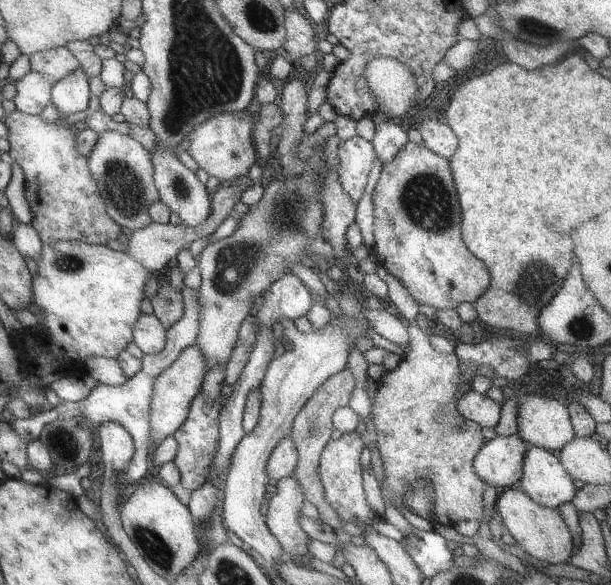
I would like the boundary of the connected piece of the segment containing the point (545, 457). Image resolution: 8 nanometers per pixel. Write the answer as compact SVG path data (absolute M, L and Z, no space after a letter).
M530 446L518 487L540 506L558 509L577 494L574 478L562 466L559 455L542 447Z

